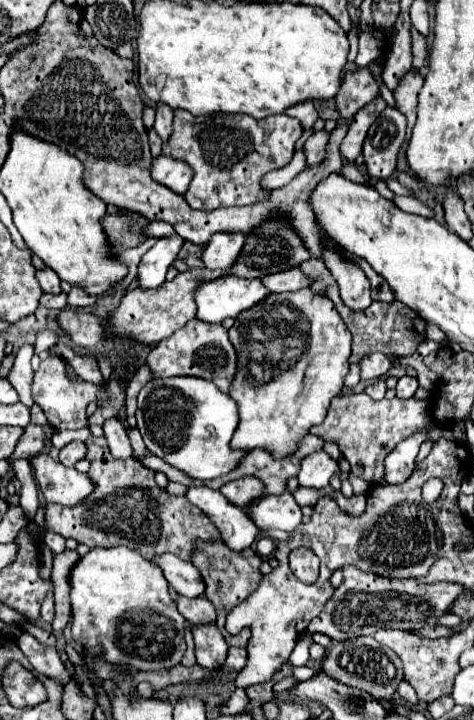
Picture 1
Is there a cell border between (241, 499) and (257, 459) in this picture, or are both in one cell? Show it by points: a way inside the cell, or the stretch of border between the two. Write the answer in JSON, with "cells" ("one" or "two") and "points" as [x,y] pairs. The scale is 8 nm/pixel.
{"cells":"two","points":[[219,490],[229,481],[252,475],[258,477],[265,484],[264,496]]}

